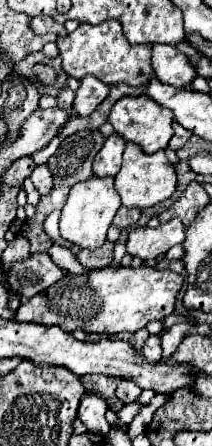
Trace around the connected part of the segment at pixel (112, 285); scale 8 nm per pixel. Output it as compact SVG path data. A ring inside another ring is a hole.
M106 266L86 274L64 274L62 282L22 302L16 320L44 326L60 326L64 332L84 330L98 334L136 332L152 320L164 320L176 306L182 276L172 270L156 270L150 266Z

